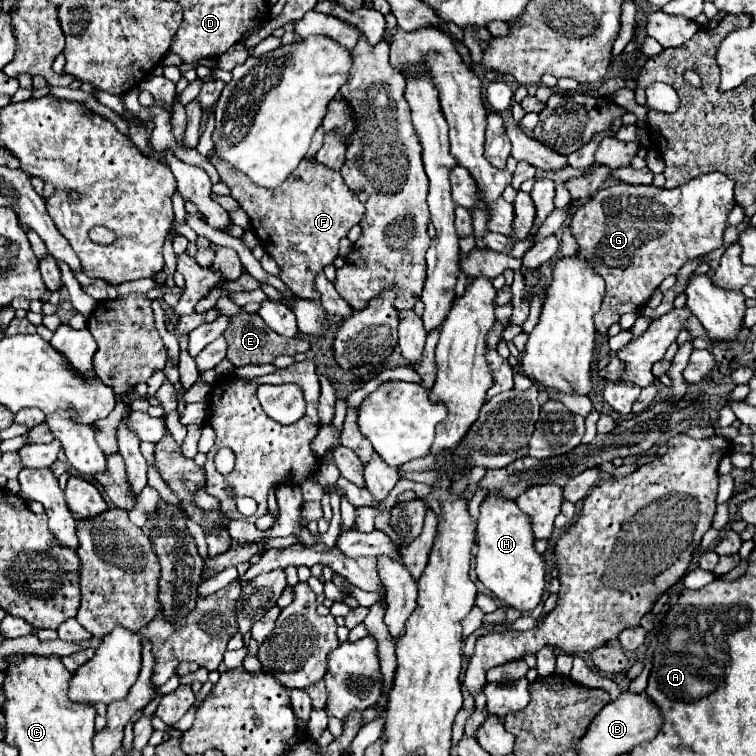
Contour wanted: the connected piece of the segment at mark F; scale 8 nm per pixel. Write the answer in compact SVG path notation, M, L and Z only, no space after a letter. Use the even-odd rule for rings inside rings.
M215 151L209 153L207 159L215 165L221 181L231 189L231 195L239 201L241 209L251 217L251 227L259 239L259 245L281 267L281 281L303 299L319 299L319 293L313 289L315 273L333 263L339 241L347 237L349 229L365 215L363 203L345 185L341 173L315 163L315 159L309 157L299 163L283 185L277 189L263 189L251 183L251 179L239 169L219 159Z

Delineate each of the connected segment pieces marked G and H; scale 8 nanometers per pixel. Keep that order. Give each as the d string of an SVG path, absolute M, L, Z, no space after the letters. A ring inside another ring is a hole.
M707 173L675 189L617 183L599 189L585 205L581 205L571 217L569 227L579 243L579 253L583 259L587 259L587 263L591 263L607 283L607 295L603 297L603 305L595 315L597 331L607 335L607 329L617 323L621 315L643 309L665 277L675 275L689 259L721 247L723 231L727 229L727 215L733 207L733 181L723 173Z
M487 493L477 519L475 571L479 581L505 605L519 611L535 609L545 591L545 561L533 547L531 519L527 519L515 501L497 493Z

